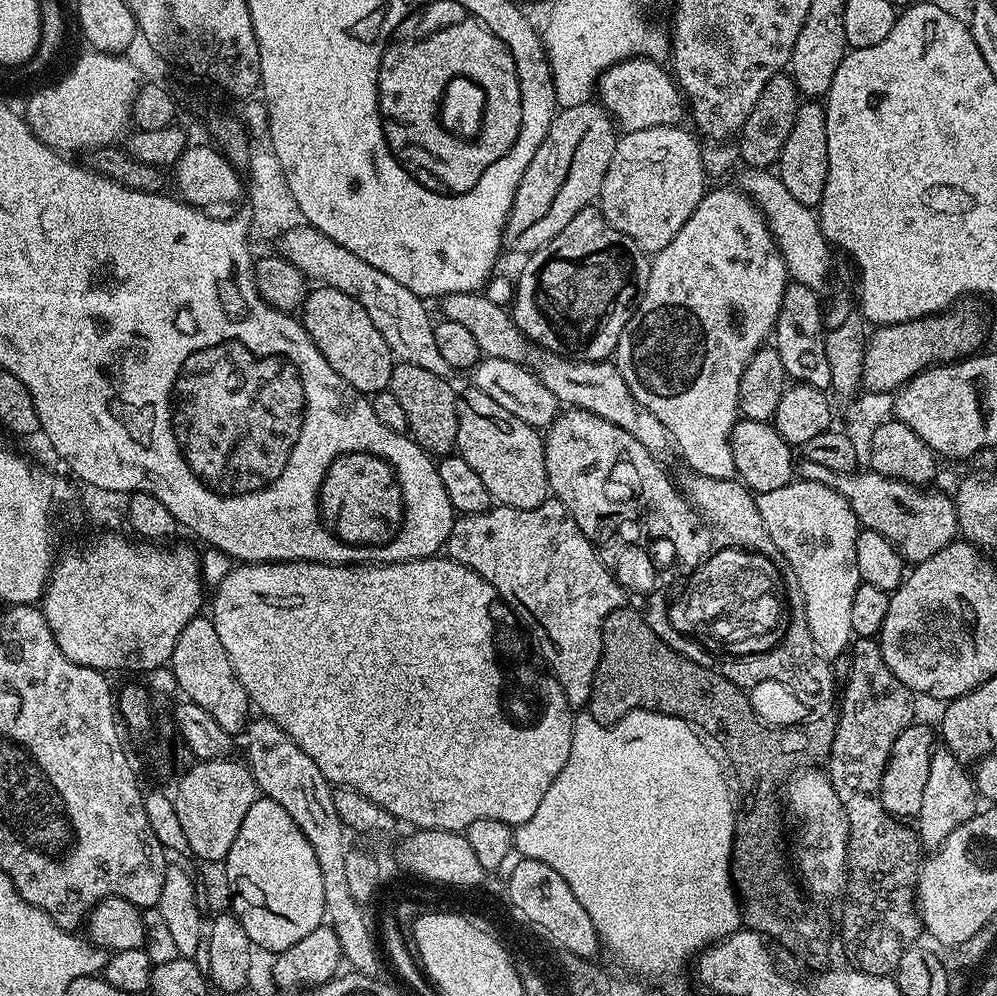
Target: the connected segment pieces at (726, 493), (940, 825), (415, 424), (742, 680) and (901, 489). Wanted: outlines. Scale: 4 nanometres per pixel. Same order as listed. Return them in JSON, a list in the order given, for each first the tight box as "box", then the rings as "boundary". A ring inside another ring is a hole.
[{"box":[678,474,780,560],"boundary":[[[687,474],[678,480],[678,488],[684,493],[684,499],[704,517],[705,521],[717,533],[725,536],[729,547],[742,548],[748,551],[761,552],[772,560],[780,560],[780,551],[766,530],[765,523],[756,506],[755,495],[737,479],[715,480],[695,474]]]},{"box":[918,746,978,846],"boundary":[[[936,746],[930,758],[930,778],[922,793],[922,810],[918,817],[918,835],[925,845],[938,846],[958,826],[962,826],[978,811],[978,793],[973,777],[962,761],[949,748]]]},{"box":[387,362,458,458],"boundary":[[[399,362],[392,365],[387,391],[392,392],[394,398],[398,398],[398,403],[402,405],[412,439],[425,452],[436,458],[449,455],[456,446],[458,392],[457,389],[452,389],[452,386],[449,381],[438,378],[438,374],[430,374],[430,370],[422,370],[422,366],[410,366]]]},{"box":[718,594,838,710],"boundary":[[[802,594],[796,596],[796,609],[790,612],[790,623],[788,629],[784,631],[781,636],[779,644],[772,648],[766,649],[764,652],[750,652],[746,656],[729,656],[725,657],[718,666],[718,670],[723,673],[730,682],[734,682],[734,686],[738,686],[745,690],[750,690],[754,686],[758,686],[762,682],[782,682],[782,686],[786,686],[791,692],[796,693],[798,702],[804,704],[805,709],[818,708],[820,710],[824,707],[823,704],[828,704],[837,699],[838,696],[838,679],[833,672],[833,665],[824,657],[812,642],[812,635],[808,629],[806,622],[806,614],[804,613],[804,599]]]},{"box":[796,459,957,565],"boundary":[[[801,459],[796,466],[799,479],[821,482],[838,490],[838,494],[850,502],[861,529],[869,528],[882,534],[882,538],[891,542],[909,565],[922,563],[957,539],[956,505],[949,493],[947,496],[944,492],[927,492],[927,487],[910,484],[906,480],[886,478],[871,470],[860,471],[835,472],[828,466],[806,459]]]}]

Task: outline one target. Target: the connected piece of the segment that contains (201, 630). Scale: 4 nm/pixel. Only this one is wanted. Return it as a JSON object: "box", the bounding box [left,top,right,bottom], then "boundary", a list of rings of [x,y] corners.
{"box":[171,614,250,734],"boundary":[[[201,614],[186,622],[182,634],[178,634],[174,642],[171,668],[177,686],[185,692],[183,695],[202,706],[202,710],[206,710],[206,714],[222,726],[222,730],[233,734],[245,731],[250,721],[250,701],[230,666],[230,658],[226,658],[226,649],[218,639],[218,630],[214,630],[214,622],[207,615]]]}

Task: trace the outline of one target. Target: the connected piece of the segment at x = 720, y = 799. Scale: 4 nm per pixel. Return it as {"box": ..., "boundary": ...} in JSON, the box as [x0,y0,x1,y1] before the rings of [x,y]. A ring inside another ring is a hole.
{"box":[515,710,742,980],"boundary":[[[639,710],[626,714],[610,726],[600,725],[590,715],[580,715],[575,717],[572,726],[574,738],[570,742],[570,758],[566,758],[562,774],[558,774],[558,778],[550,782],[550,790],[546,790],[546,798],[542,798],[538,810],[534,810],[534,818],[530,818],[525,824],[515,825],[515,851],[520,852],[519,855],[525,860],[546,862],[546,866],[558,870],[558,874],[566,878],[566,886],[574,890],[574,898],[582,902],[582,910],[590,914],[590,922],[594,922],[596,931],[600,934],[601,945],[616,955],[616,960],[622,967],[629,968],[634,975],[645,976],[648,980],[676,976],[683,970],[684,963],[693,959],[694,954],[703,952],[708,945],[731,935],[742,924],[742,904],[738,899],[737,885],[732,881],[732,835],[735,832],[735,818],[730,814],[730,796],[725,795],[716,764],[713,764],[708,752],[701,748],[684,724]]]}

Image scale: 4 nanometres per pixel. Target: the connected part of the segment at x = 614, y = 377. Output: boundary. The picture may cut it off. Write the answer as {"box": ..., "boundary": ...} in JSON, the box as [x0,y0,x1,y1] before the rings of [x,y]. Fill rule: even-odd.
{"box":[439,292,670,458],"boundary":[[[467,292],[466,294],[450,294],[439,301],[443,319],[458,322],[478,342],[481,353],[490,358],[504,358],[506,362],[514,362],[528,368],[554,394],[561,405],[568,408],[581,408],[606,422],[614,422],[618,430],[626,430],[633,438],[638,438],[646,450],[657,458],[663,457],[664,447],[670,444],[666,426],[630,394],[630,386],[626,386],[626,378],[617,370],[615,363],[608,360],[569,360],[556,352],[547,352],[539,344],[532,343],[527,336],[518,330],[512,321],[511,311],[507,307],[490,302],[484,294]]]}

